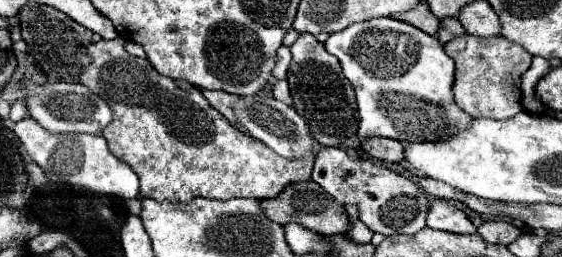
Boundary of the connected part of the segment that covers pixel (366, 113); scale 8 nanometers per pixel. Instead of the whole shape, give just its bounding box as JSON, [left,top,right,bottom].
[325,17,473,159]

